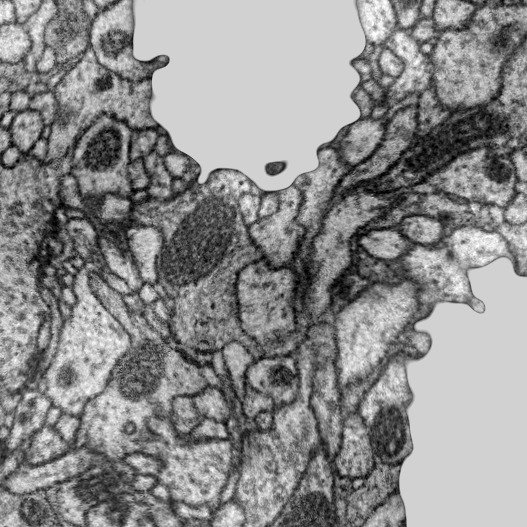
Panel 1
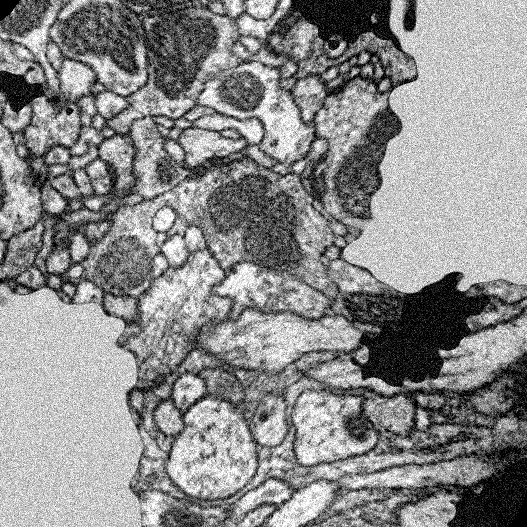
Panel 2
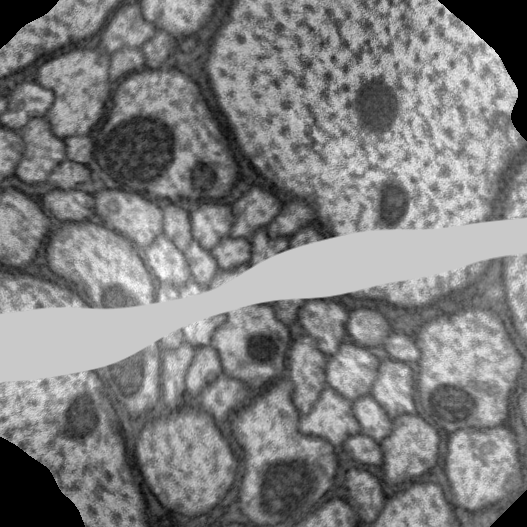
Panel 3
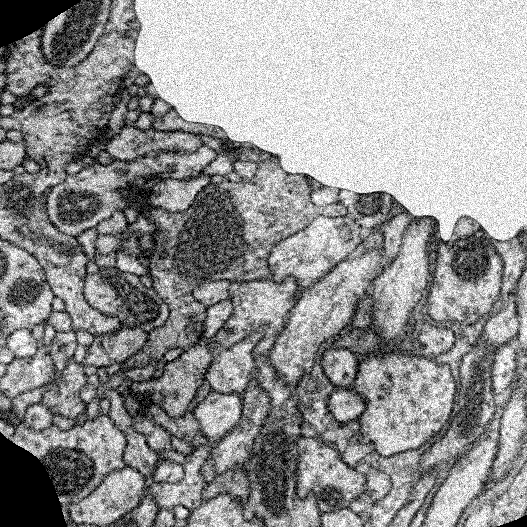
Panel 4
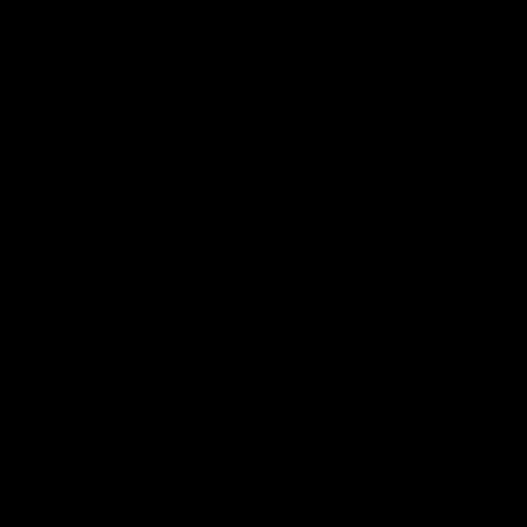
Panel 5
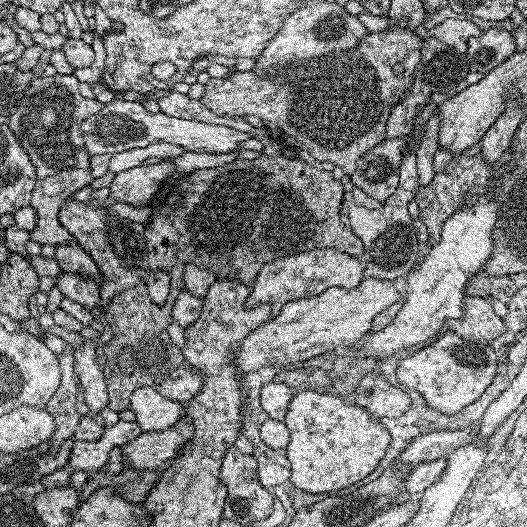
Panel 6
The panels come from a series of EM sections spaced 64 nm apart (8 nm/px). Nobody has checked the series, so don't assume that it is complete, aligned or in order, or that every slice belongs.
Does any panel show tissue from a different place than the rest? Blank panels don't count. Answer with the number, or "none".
3

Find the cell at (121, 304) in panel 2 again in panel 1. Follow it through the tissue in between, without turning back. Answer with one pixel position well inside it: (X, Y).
(318, 177)

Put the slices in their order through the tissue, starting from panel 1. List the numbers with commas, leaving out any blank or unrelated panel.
1, 4, 6, 2

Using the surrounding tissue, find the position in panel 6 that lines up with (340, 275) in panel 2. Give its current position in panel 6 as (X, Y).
(356, 226)

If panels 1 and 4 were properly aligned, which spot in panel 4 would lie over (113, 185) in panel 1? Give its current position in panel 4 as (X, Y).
(104, 201)

